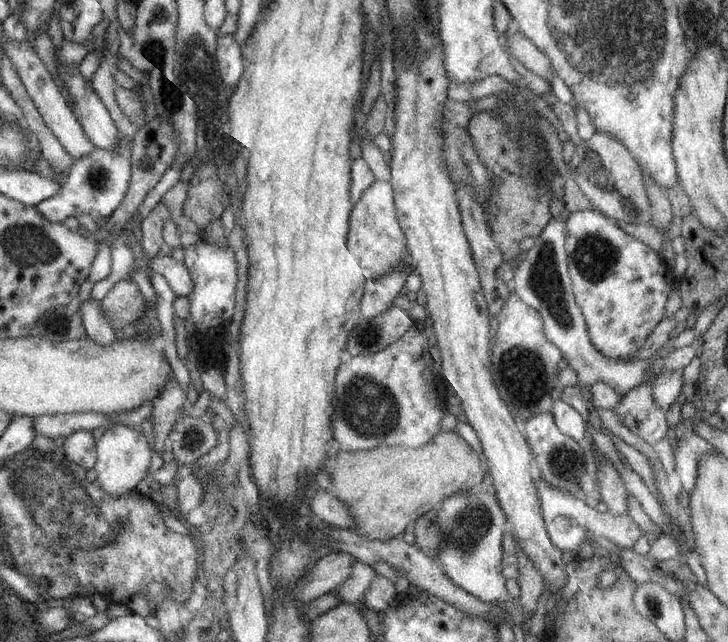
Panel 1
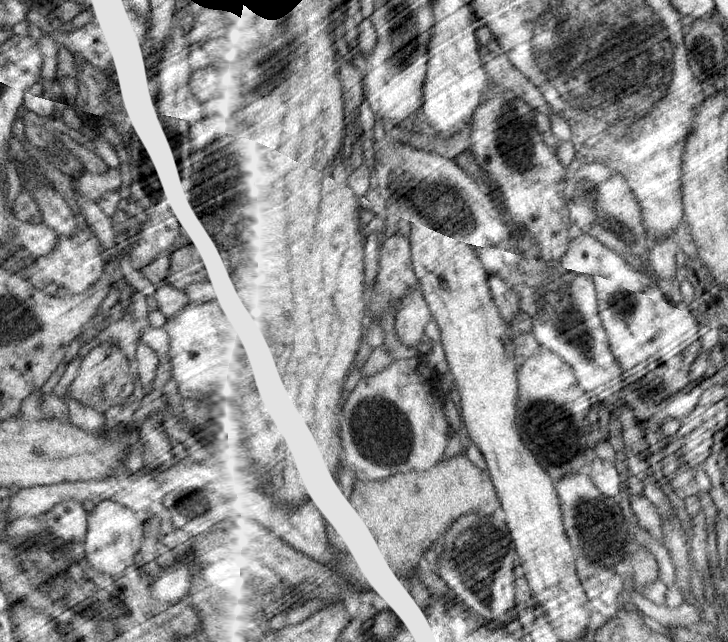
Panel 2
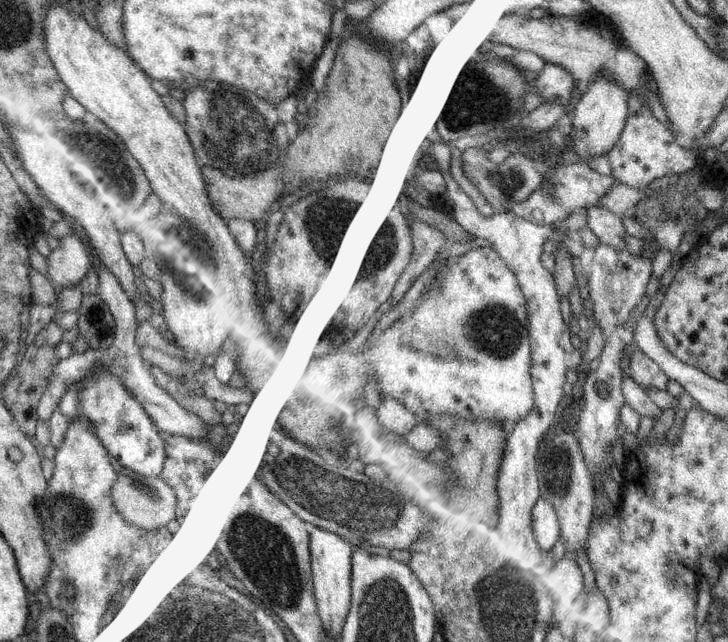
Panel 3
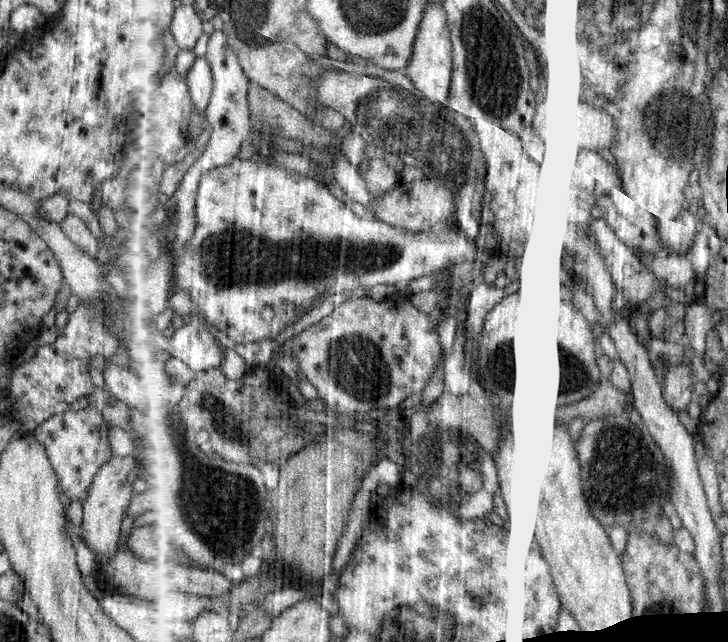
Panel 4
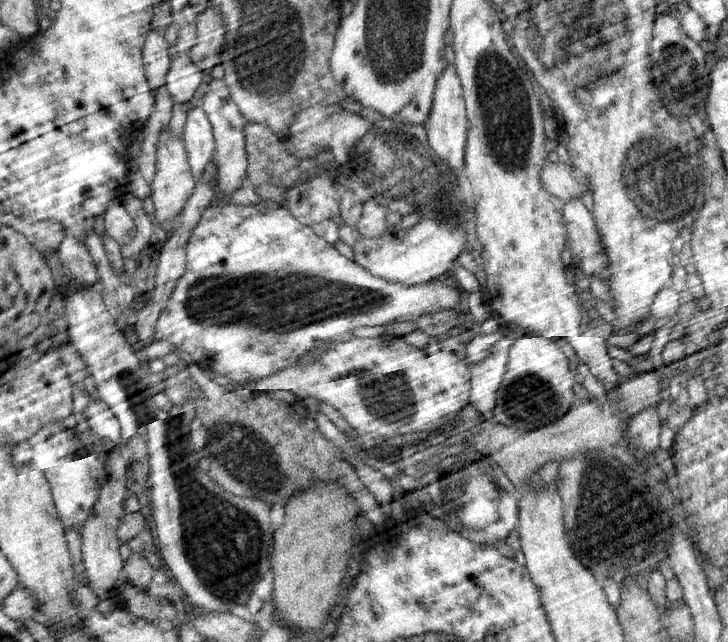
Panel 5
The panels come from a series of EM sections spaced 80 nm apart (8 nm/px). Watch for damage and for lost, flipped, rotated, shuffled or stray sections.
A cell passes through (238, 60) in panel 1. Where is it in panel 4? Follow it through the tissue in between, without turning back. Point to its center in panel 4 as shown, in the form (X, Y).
(200, 79)

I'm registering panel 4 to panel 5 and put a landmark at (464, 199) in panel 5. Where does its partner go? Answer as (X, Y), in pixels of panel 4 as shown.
(473, 152)

